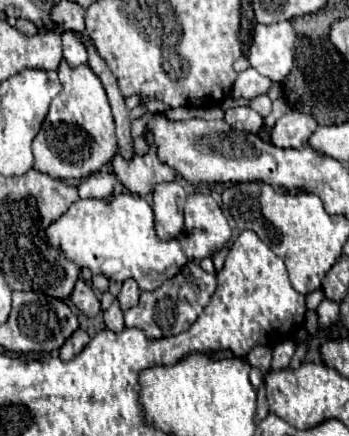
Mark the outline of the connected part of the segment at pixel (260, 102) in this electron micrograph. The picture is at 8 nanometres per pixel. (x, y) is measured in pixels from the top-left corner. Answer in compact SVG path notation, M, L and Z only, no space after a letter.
M262 94L262 96L254 96L254 98L250 98L250 108L254 108L260 116L268 116L268 110L270 110L268 96Z

